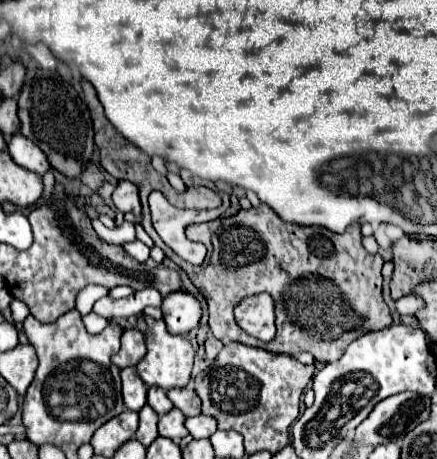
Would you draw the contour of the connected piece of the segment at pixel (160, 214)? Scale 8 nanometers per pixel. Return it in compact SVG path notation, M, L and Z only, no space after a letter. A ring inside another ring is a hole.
M153 191L149 195L149 207L153 217L153 227L159 237L185 261L193 265L201 265L205 259L205 245L193 243L185 237L185 227L191 223L205 223L211 219L221 217L229 209L229 195L217 191L223 199L223 205L209 211L193 211L193 209L179 209L171 205L161 191Z

